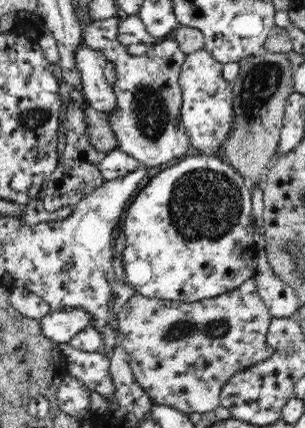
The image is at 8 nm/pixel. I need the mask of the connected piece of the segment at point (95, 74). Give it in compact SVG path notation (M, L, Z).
M82 37L74 53L74 60L76 60L76 69L81 77L84 102L107 116L113 108L116 108L116 94L104 76L107 59L103 53L83 43Z

